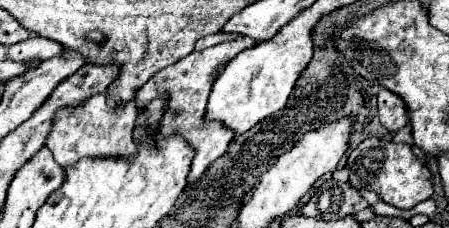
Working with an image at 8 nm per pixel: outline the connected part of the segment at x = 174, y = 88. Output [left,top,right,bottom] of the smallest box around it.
[133,38,257,186]

